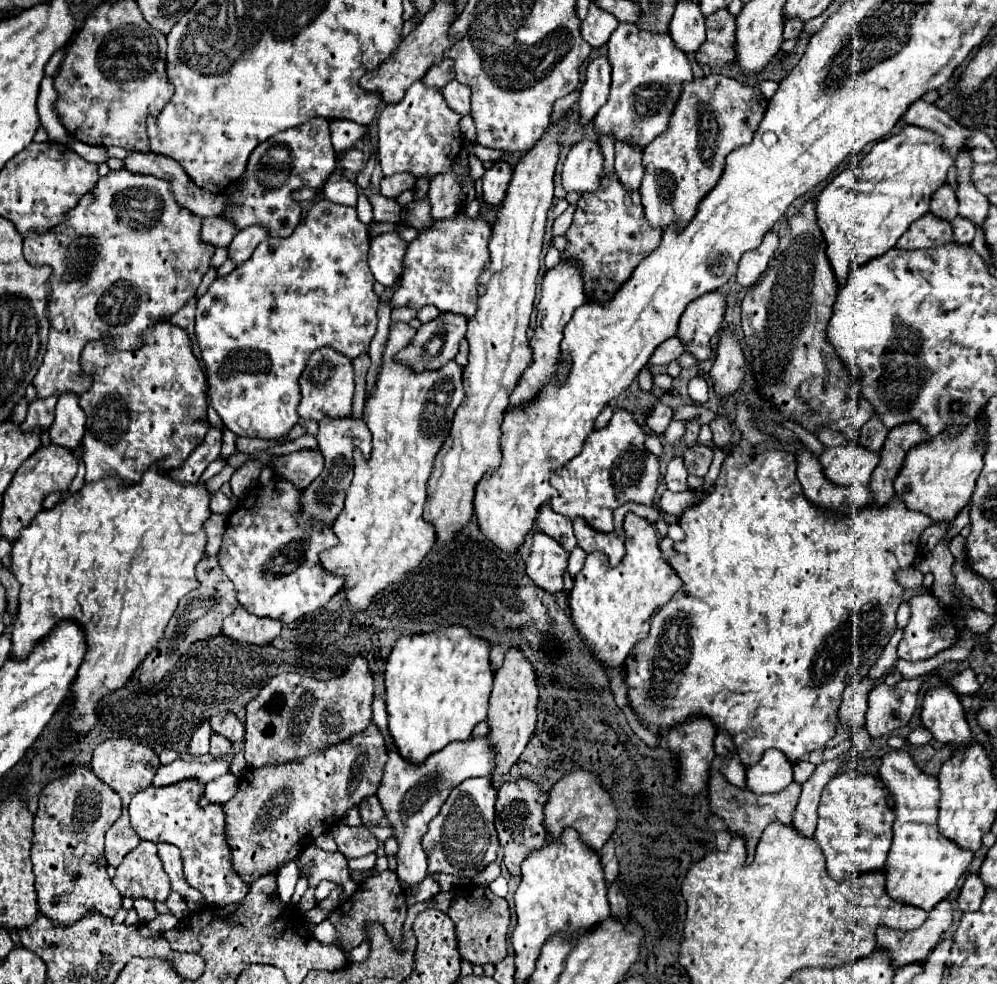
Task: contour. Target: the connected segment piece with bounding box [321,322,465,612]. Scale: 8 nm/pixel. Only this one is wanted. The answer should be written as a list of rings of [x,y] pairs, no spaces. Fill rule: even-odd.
[[[397,322],[389,330],[389,342],[387,342],[383,366],[377,378],[377,388],[367,398],[365,412],[363,412],[363,420],[367,422],[373,434],[373,452],[369,460],[365,460],[363,456],[359,456],[359,452],[355,452],[355,470],[353,470],[355,474],[345,494],[345,506],[333,524],[337,544],[321,552],[323,568],[335,576],[345,578],[343,592],[351,612],[367,610],[377,594],[381,594],[389,584],[395,584],[401,576],[417,568],[435,542],[435,532],[431,524],[427,524],[421,518],[421,514],[425,506],[427,482],[433,472],[433,458],[443,446],[451,428],[453,414],[465,396],[463,382],[461,382],[463,368],[451,360],[439,372],[411,374],[411,368],[407,368],[405,364],[393,362],[393,356],[397,350],[405,348],[413,336],[415,336],[415,328],[403,322]]]

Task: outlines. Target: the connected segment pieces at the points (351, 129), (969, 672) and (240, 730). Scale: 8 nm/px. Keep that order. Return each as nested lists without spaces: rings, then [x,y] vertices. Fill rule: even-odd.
[[[331,120],[329,126],[331,126],[331,140],[337,154],[351,148],[357,140],[363,138],[365,132],[365,126],[359,126],[349,120]]]
[[[967,668],[958,675],[949,678],[947,683],[960,696],[974,694],[981,688],[981,685],[976,680],[976,674],[971,668]]]
[[[221,712],[211,718],[211,732],[225,736],[233,744],[239,744],[243,742],[245,726],[239,722],[239,718],[233,712]]]

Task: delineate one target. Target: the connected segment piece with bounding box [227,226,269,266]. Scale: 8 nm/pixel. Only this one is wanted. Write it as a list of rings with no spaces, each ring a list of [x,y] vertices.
[[[255,226],[237,232],[235,238],[233,238],[233,242],[227,246],[229,260],[233,260],[237,266],[243,264],[253,254],[253,250],[257,248],[257,244],[263,242],[265,238],[269,238],[267,232],[263,232],[263,228],[255,228]]]

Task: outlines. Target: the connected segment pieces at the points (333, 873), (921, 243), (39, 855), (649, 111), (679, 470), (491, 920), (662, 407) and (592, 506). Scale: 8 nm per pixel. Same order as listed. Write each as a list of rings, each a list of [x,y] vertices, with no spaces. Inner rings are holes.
[[[309,844],[303,848],[299,854],[299,876],[307,874],[309,886],[317,888],[321,880],[345,884],[349,882],[349,872],[347,872],[347,858],[339,856],[339,852],[325,852],[315,844]],[[313,860],[313,866],[311,866]]]
[[[925,214],[915,220],[909,230],[899,238],[897,248],[935,248],[949,244],[953,238],[953,230],[947,220],[939,220],[937,216]]]
[[[77,768],[69,776],[49,782],[39,798],[31,862],[39,912],[55,926],[69,926],[87,912],[113,918],[121,908],[121,896],[107,876],[103,838],[121,816],[121,800],[97,780],[91,768]]]
[[[619,24],[607,42],[607,50],[607,60],[611,64],[611,94],[595,116],[595,132],[599,132],[599,136],[611,134],[615,142],[621,140],[643,150],[667,130],[675,110],[675,88],[693,80],[689,60],[671,44],[667,34],[653,34],[635,24]]]
[[[675,458],[669,462],[667,466],[667,476],[665,476],[665,484],[671,492],[683,492],[689,490],[687,486],[687,470],[683,468],[683,460]]]
[[[473,886],[473,888],[463,888],[463,890],[439,892],[429,902],[409,906],[407,920],[403,926],[403,940],[409,950],[413,950],[413,942],[409,942],[409,940],[413,940],[413,930],[411,930],[413,914],[419,914],[419,910],[425,910],[425,908],[443,910],[445,914],[449,914],[449,918],[457,920],[457,942],[459,942],[461,960],[467,960],[471,964],[487,964],[487,962],[497,964],[499,960],[503,960],[507,956],[507,928],[511,922],[509,906],[507,906],[507,900],[495,896],[489,888]],[[473,914],[479,914],[479,918]]]
[[[653,402],[653,406],[651,406],[651,412],[647,414],[647,418],[645,418],[645,426],[649,428],[649,430],[653,430],[655,434],[663,434],[665,432],[665,428],[667,428],[667,424],[673,420],[673,410],[667,406],[667,404],[663,404],[663,402]]]
[[[617,410],[605,428],[587,436],[581,454],[555,472],[551,482],[559,496],[551,498],[551,508],[569,520],[583,518],[597,532],[611,532],[615,508],[625,502],[651,506],[659,482],[659,460],[645,450],[643,440],[645,432],[631,414]]]

